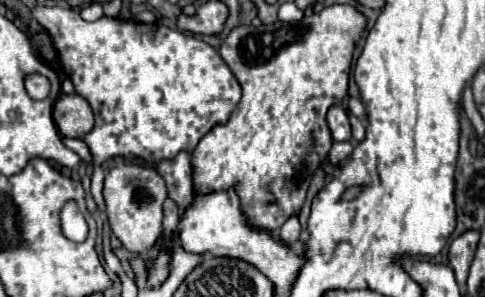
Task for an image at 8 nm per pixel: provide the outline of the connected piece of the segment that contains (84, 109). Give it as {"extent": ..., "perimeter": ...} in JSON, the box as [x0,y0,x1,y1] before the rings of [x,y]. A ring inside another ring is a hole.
{"extent":[54,93,94,139],"perimeter":[[[62,93],[54,105],[54,123],[64,137],[80,139],[94,127],[94,113],[80,95]]]}

